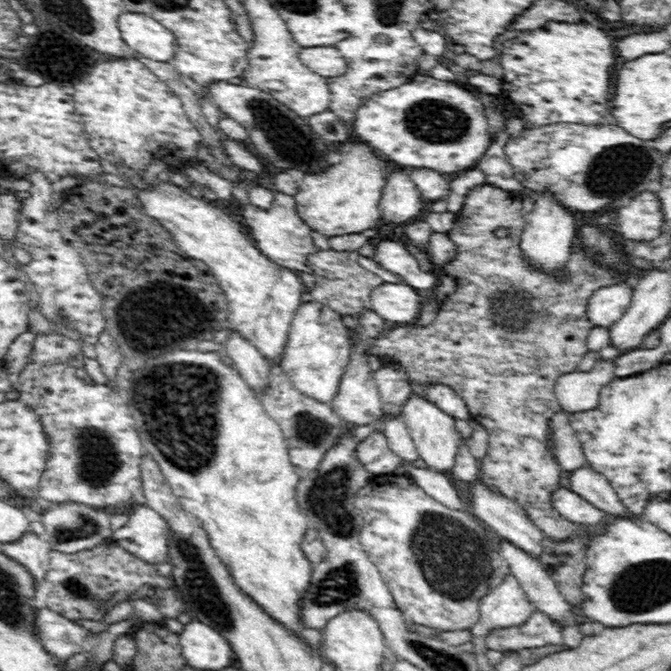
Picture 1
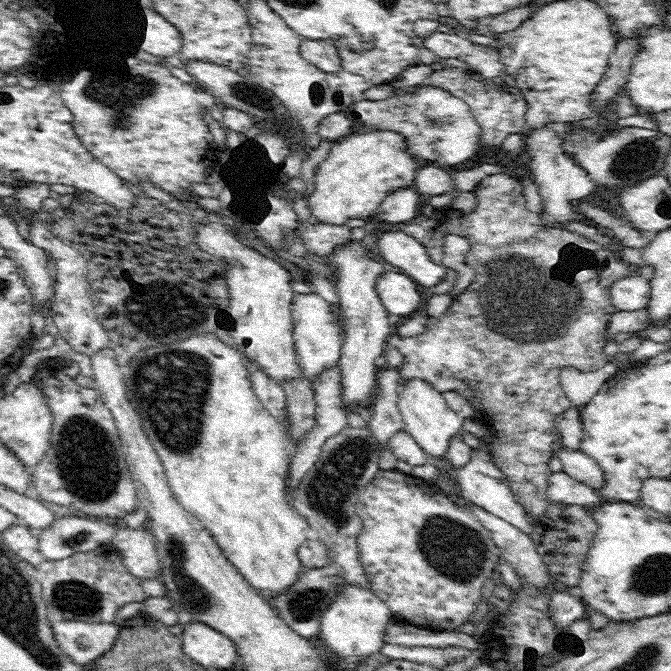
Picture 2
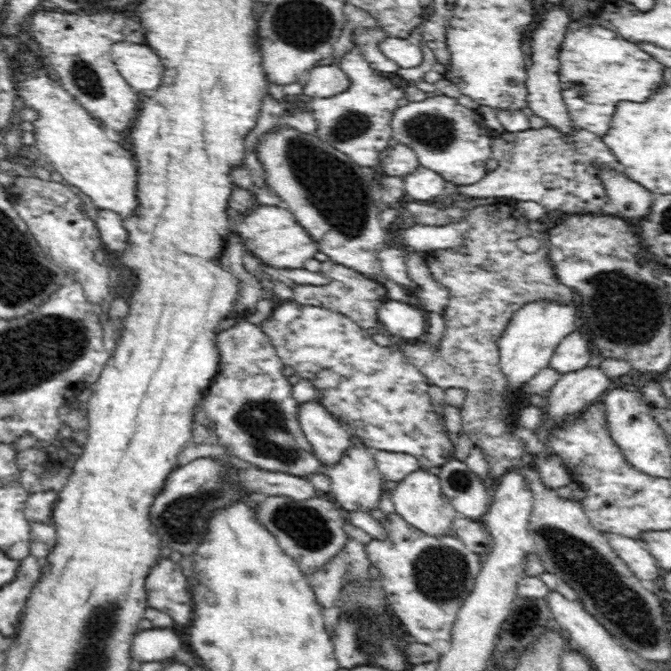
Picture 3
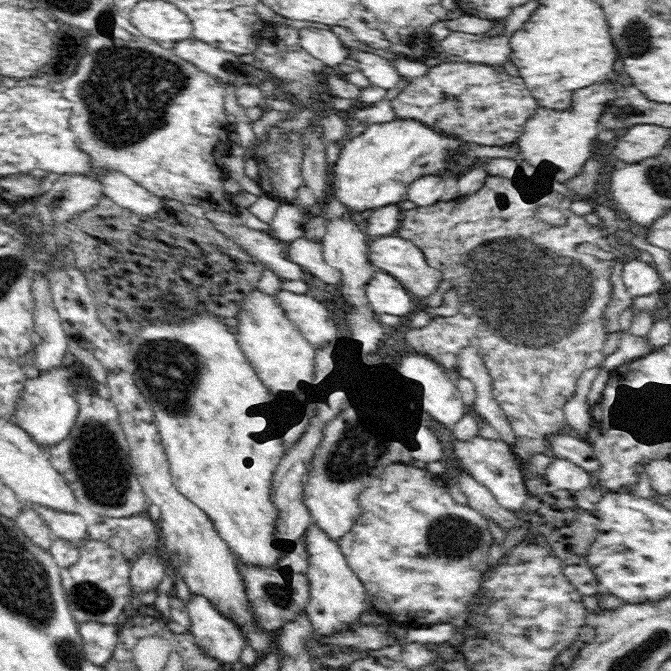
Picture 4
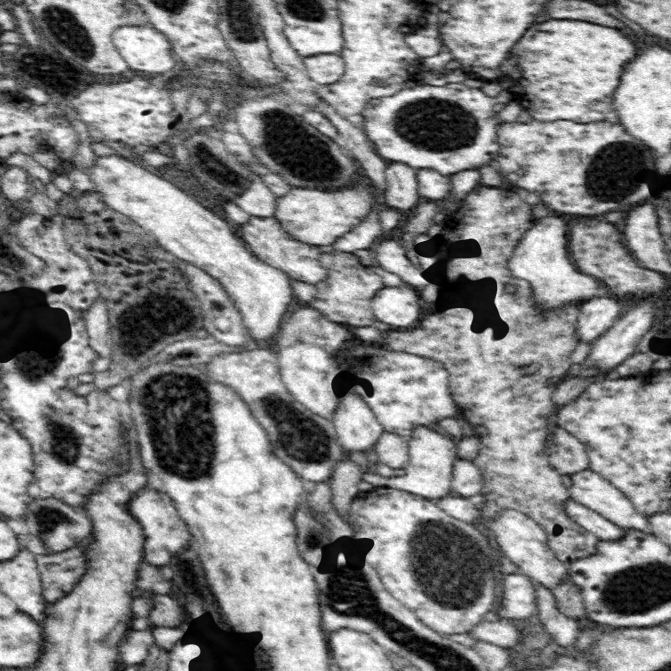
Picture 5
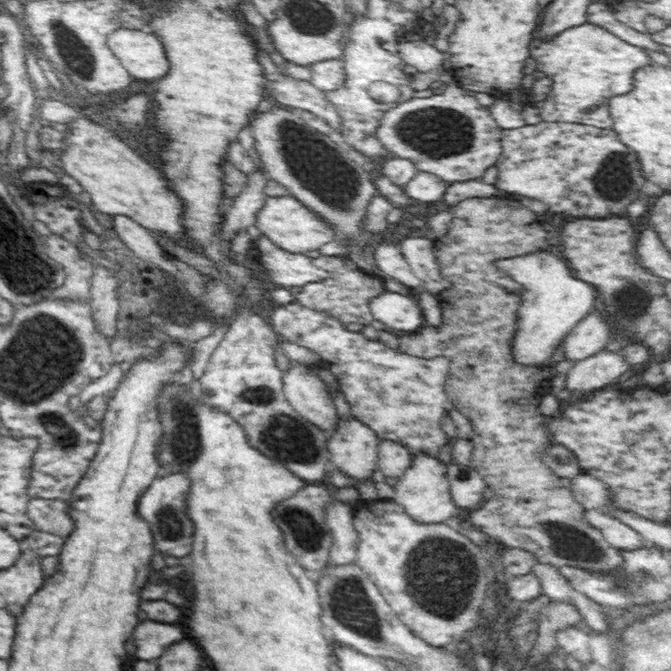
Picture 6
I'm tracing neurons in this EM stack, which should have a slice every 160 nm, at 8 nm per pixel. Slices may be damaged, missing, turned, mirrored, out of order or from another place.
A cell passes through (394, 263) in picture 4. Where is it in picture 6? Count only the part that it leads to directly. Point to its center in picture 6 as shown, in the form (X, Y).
(389, 259)

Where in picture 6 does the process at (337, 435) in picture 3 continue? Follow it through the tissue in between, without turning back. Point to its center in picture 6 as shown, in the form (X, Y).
(306, 393)

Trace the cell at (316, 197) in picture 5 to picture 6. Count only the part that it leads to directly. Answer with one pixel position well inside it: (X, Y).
(284, 220)

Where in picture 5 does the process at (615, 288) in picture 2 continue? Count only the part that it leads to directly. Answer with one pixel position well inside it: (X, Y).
(596, 316)

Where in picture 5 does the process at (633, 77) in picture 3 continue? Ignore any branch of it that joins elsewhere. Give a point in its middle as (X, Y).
(570, 68)

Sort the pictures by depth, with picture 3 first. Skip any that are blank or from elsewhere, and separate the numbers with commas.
3, 6, 5, 1, 2, 4

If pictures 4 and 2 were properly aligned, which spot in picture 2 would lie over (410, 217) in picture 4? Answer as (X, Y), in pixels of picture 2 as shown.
(421, 209)

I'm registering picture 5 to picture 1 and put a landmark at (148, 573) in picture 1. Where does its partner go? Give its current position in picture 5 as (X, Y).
(142, 578)

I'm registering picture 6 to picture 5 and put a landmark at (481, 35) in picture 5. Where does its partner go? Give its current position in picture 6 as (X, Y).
(484, 39)

